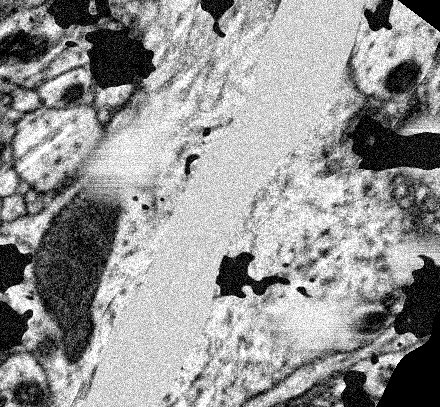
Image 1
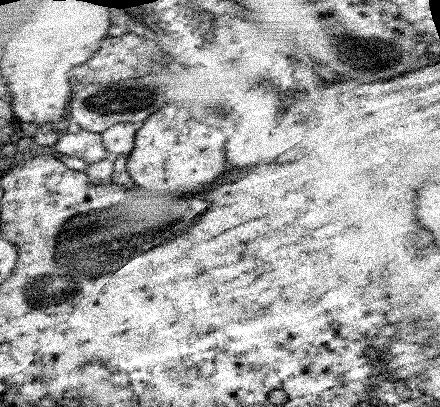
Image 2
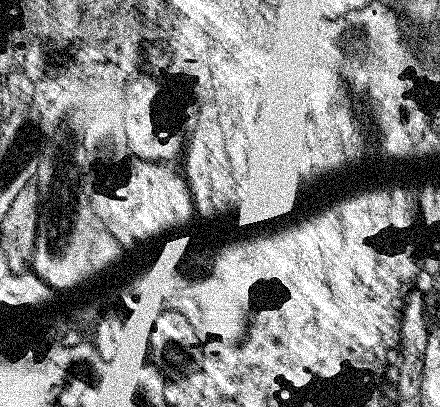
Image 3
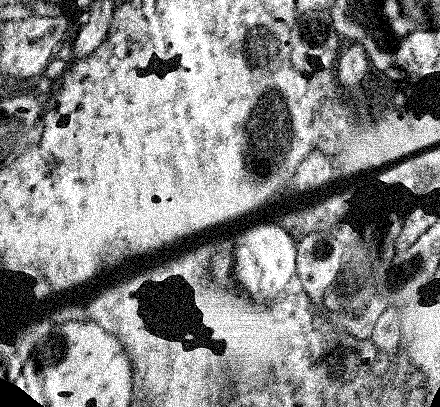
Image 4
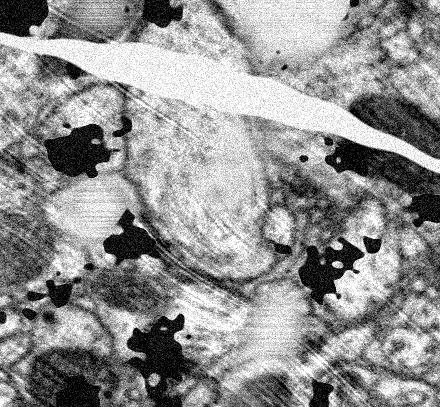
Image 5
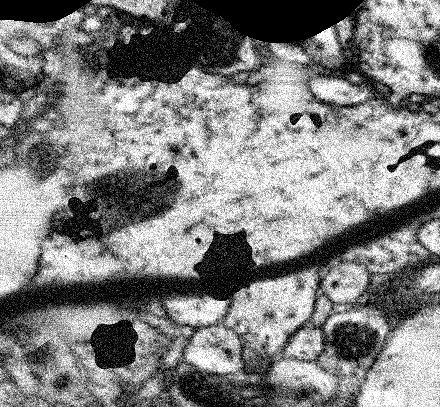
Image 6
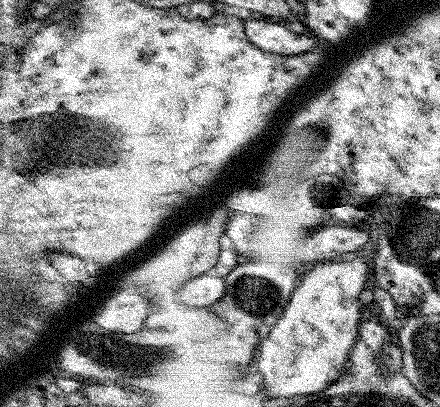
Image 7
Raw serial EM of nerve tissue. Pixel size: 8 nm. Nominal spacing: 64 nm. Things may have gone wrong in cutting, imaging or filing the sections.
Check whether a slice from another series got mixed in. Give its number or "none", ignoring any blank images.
5

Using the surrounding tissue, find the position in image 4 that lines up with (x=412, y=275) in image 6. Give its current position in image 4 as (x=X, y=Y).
(x=337, y=101)

